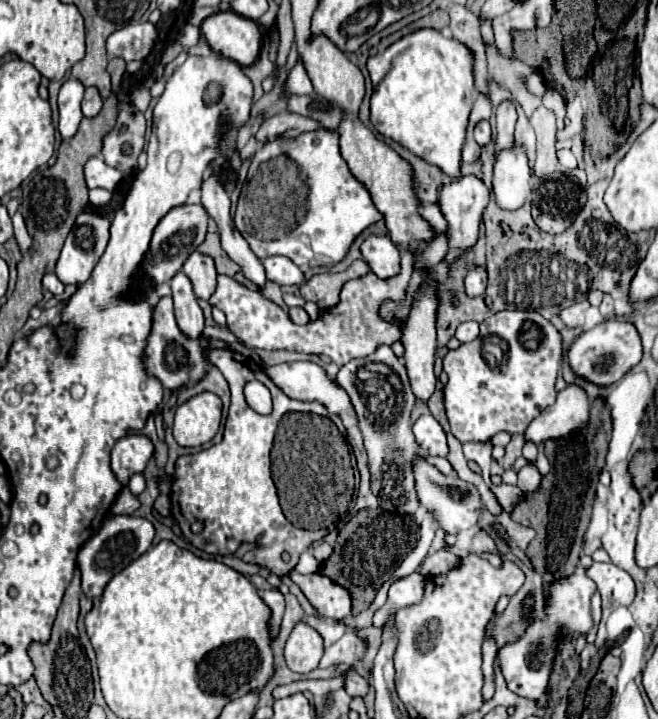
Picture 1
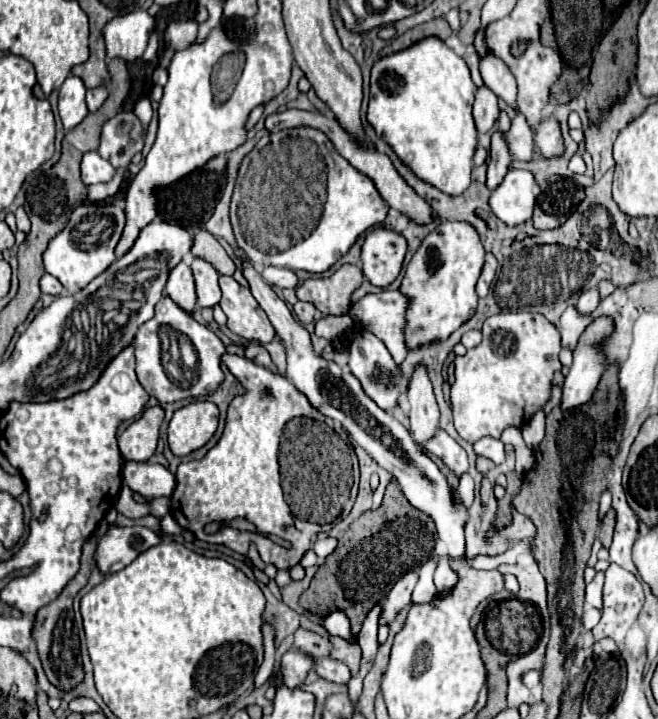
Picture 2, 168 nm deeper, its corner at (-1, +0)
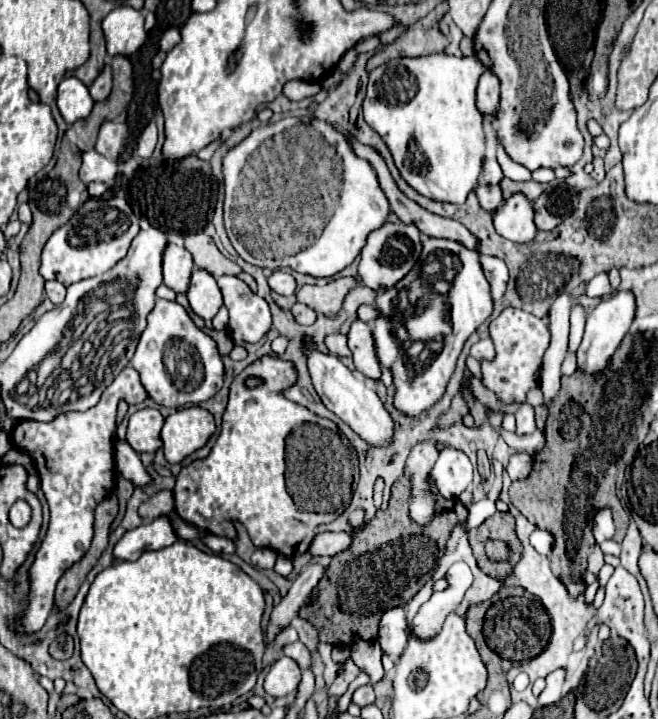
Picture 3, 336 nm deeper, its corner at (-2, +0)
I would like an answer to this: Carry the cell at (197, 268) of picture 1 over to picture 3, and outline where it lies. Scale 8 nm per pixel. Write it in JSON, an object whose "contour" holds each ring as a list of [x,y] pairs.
{"contour":[[[202,268],[192,270],[192,280],[190,280],[186,296],[194,314],[202,316],[206,322],[212,320],[218,308],[222,306],[222,294],[216,284],[216,278]]]}

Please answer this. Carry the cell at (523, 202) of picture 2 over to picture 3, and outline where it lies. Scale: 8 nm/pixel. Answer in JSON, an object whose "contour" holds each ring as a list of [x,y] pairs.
{"contour":[[[516,192],[510,198],[502,200],[500,208],[496,208],[494,228],[500,236],[512,242],[528,242],[538,232],[532,218],[534,218],[532,202],[522,192]]]}

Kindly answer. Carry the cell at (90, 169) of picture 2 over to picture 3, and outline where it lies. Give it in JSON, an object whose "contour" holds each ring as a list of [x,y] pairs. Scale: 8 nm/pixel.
{"contour":[[[88,150],[82,156],[82,168],[80,168],[80,180],[84,184],[90,182],[106,182],[112,184],[116,178],[116,162],[108,160],[106,156],[100,156],[96,150]]]}

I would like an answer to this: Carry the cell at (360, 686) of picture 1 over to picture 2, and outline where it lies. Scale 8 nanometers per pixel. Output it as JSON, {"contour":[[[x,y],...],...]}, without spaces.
{"contour":[[[313,658],[315,660],[315,672],[319,678],[329,680],[329,682],[337,682],[337,684],[347,684],[351,674],[349,668],[333,658]]]}

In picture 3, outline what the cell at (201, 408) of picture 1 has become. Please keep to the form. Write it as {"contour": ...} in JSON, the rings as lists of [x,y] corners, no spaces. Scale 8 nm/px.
{"contour":[[[200,406],[182,408],[170,414],[162,428],[166,460],[170,464],[182,462],[188,454],[202,448],[214,434],[214,430],[214,416]]]}

